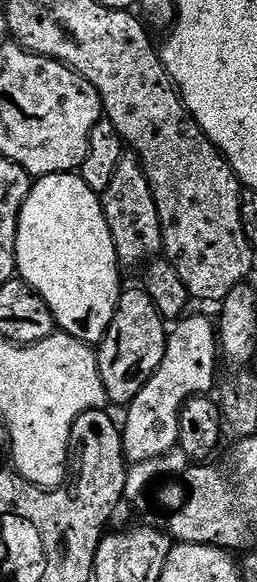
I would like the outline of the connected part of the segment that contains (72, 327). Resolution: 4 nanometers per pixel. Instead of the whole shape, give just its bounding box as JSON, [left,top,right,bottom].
[17,174,123,345]

